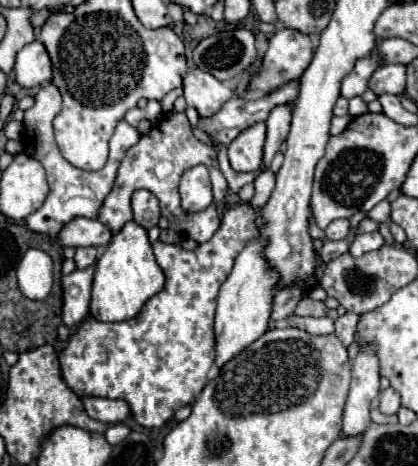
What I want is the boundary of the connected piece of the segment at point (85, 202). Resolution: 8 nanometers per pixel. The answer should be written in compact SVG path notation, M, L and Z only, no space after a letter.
M46 82L38 94L34 96L34 106L28 108L24 112L24 126L26 130L22 132L22 144L24 144L24 152L32 158L36 158L38 162L42 162L46 174L48 174L48 184L50 184L50 194L46 198L46 202L42 204L42 208L38 208L34 214L30 214L26 218L26 226L34 232L40 234L48 234L50 238L58 240L58 232L62 230L62 226L66 226L72 218L84 216L84 218L98 218L98 210L104 202L104 198L108 196L108 192L114 186L116 180L116 172L118 166L124 158L126 148L132 148L138 140L140 134L134 126L130 126L126 120L120 120L120 124L116 126L112 138L110 138L110 156L108 162L102 170L98 172L86 172L80 168L74 168L72 164L68 164L64 160L64 156L60 156L60 150L56 148L54 142L54 130L52 130L52 120L54 116L60 112L60 92L56 92L56 86L52 82Z

